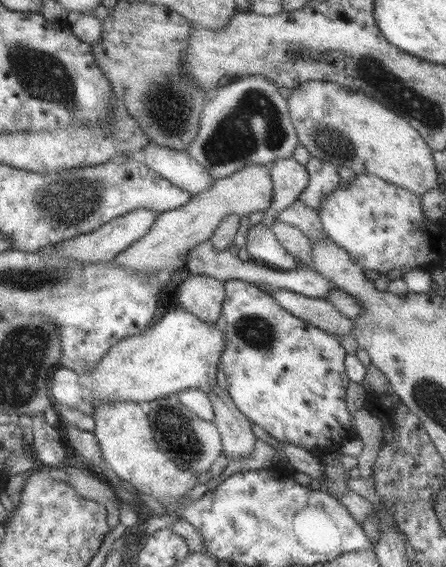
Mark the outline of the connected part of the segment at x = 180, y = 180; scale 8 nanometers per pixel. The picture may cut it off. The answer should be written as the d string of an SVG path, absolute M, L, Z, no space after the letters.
M154 146L154 150L139 150L139 160L173 186L191 196L203 192L214 183L214 178L185 151Z

